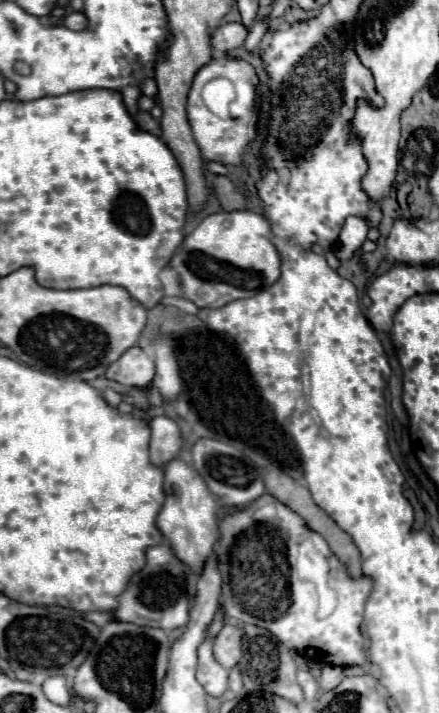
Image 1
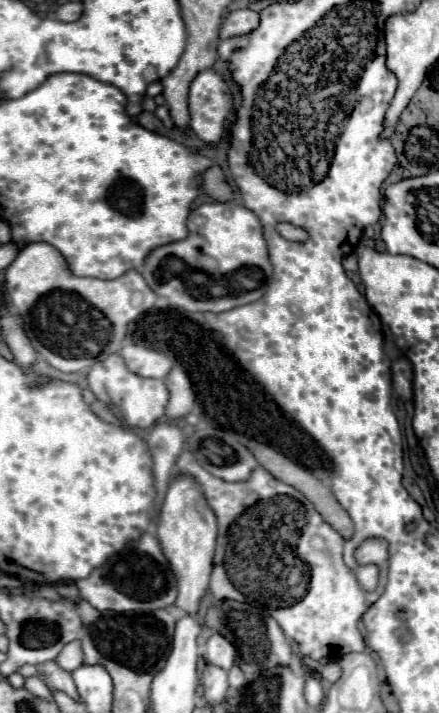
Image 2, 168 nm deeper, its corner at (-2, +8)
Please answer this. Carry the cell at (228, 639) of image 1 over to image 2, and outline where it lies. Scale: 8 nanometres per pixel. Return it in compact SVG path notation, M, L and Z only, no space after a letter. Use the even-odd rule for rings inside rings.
M215 633L205 643L203 659L209 665L217 665L217 667L229 671L235 665L235 649L233 649L233 645L223 635Z

